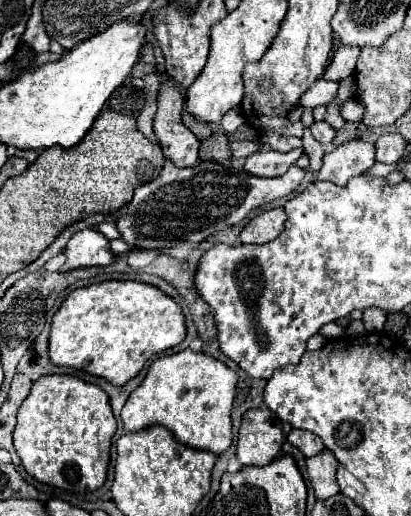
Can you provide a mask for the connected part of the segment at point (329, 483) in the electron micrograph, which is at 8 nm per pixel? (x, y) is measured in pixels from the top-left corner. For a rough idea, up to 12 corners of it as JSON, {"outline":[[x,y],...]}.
{"outline":[[330,450],[306,460],[316,500],[340,492]]}

